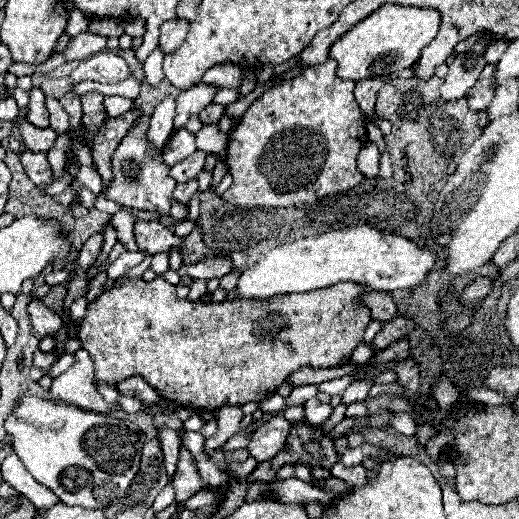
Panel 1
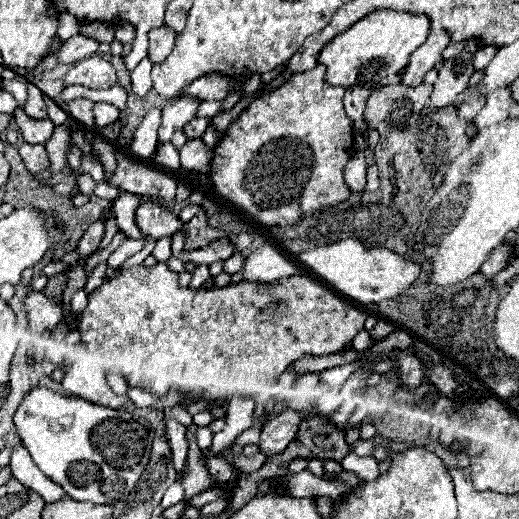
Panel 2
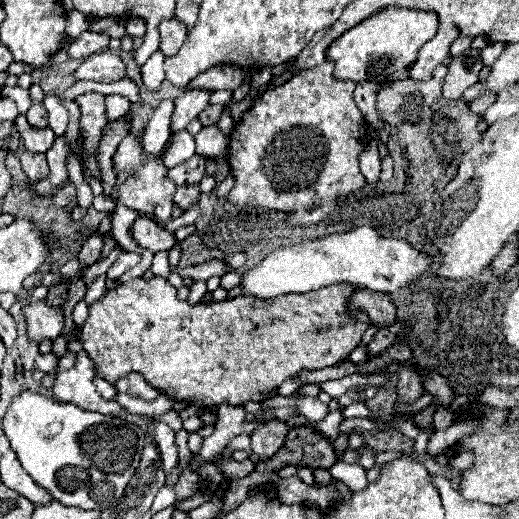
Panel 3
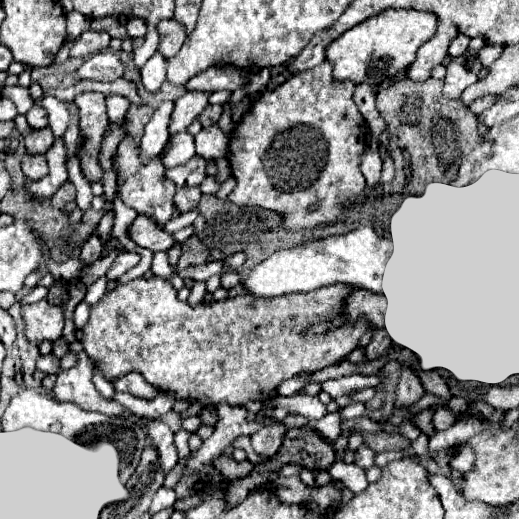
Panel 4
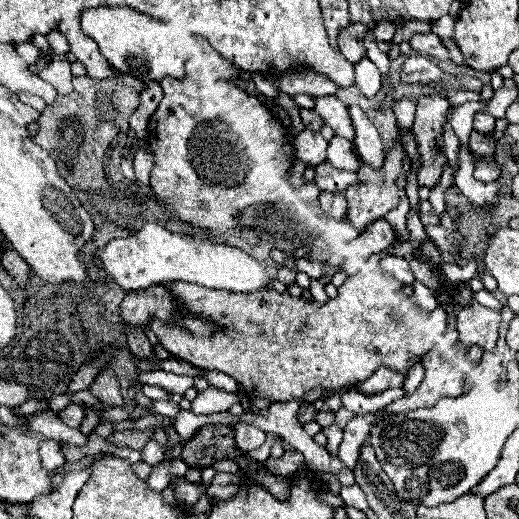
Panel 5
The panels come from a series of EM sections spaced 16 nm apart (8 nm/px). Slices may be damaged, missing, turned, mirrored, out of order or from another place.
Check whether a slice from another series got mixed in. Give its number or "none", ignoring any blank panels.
none

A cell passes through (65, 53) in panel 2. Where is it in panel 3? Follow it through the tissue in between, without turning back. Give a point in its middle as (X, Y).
(88, 43)

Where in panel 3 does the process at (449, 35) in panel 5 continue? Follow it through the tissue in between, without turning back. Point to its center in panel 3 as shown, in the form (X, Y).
(77, 23)

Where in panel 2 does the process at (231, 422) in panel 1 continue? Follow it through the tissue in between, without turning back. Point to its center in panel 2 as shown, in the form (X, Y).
(240, 412)

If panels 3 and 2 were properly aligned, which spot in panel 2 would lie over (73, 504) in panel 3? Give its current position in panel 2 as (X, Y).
(83, 499)

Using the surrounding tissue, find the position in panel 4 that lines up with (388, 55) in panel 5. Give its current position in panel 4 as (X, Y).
(133, 51)

